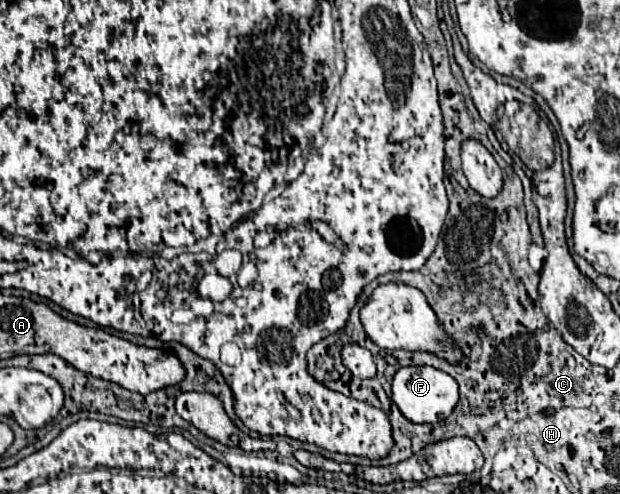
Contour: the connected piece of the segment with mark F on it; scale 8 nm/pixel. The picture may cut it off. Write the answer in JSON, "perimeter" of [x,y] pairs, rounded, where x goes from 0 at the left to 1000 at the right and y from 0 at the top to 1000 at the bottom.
{"perimeter":[[[647,743],[634,763],[634,800],[631,808],[644,824],[644,832],[666,856],[705,856],[727,840],[731,824],[740,812],[737,771],[702,743]]]}

